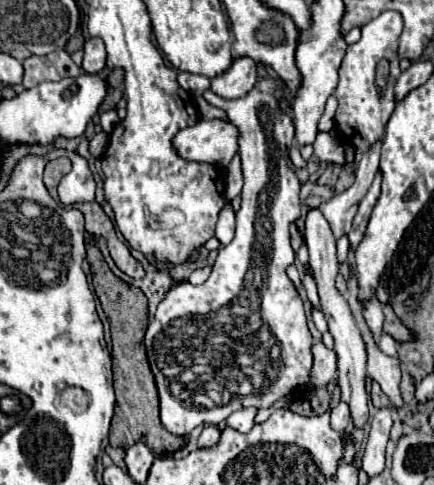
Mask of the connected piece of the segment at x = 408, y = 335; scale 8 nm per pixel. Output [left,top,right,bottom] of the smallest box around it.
[383,306,415,342]

